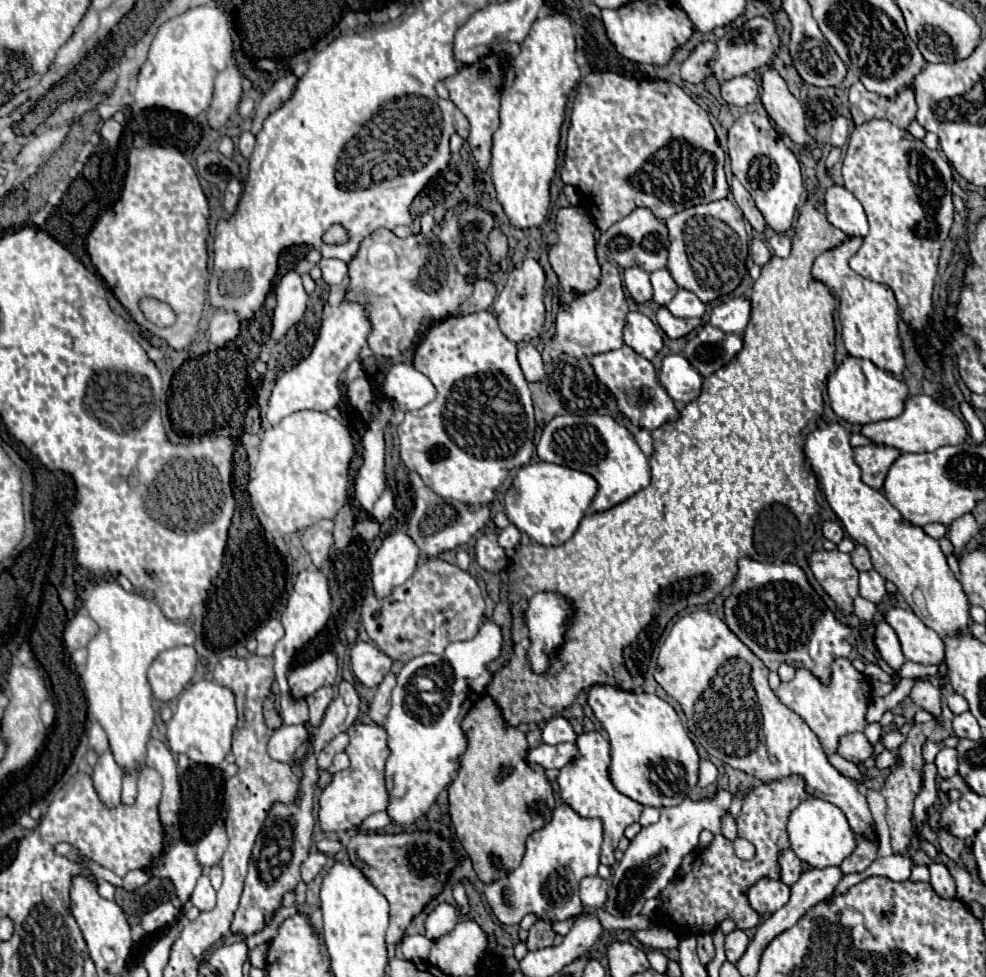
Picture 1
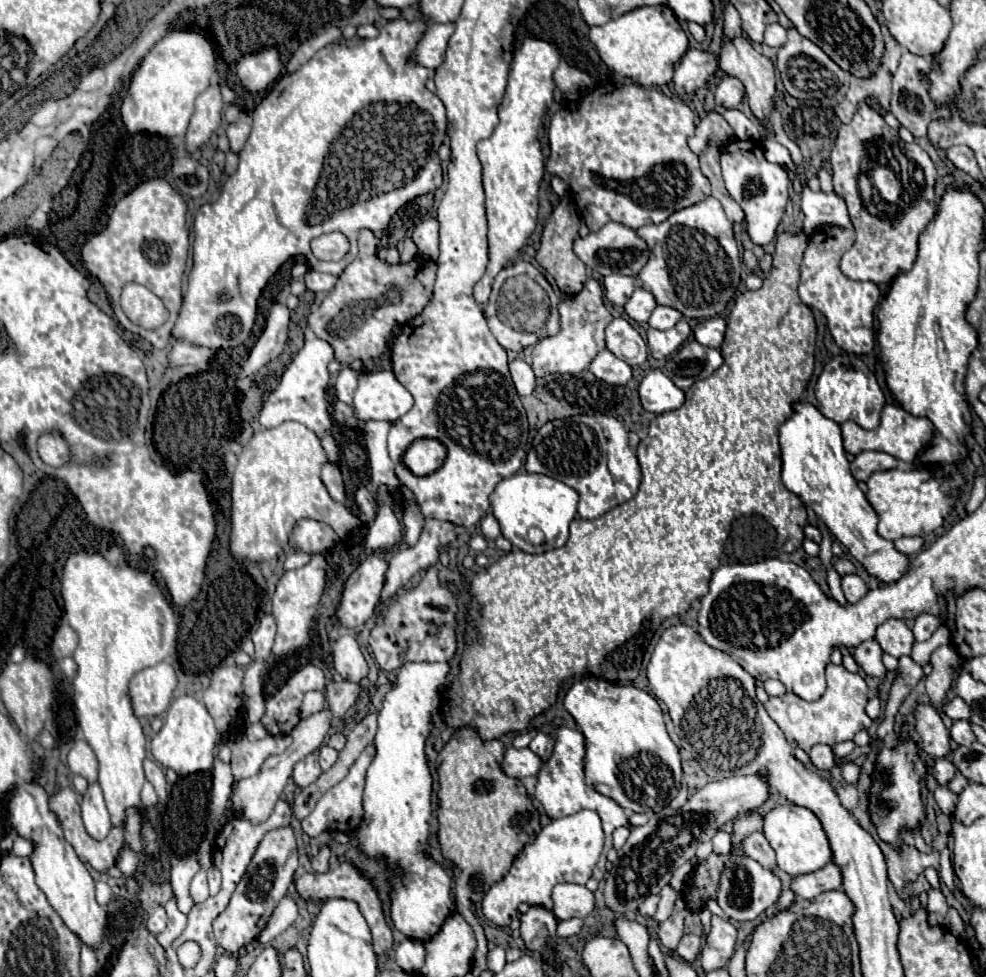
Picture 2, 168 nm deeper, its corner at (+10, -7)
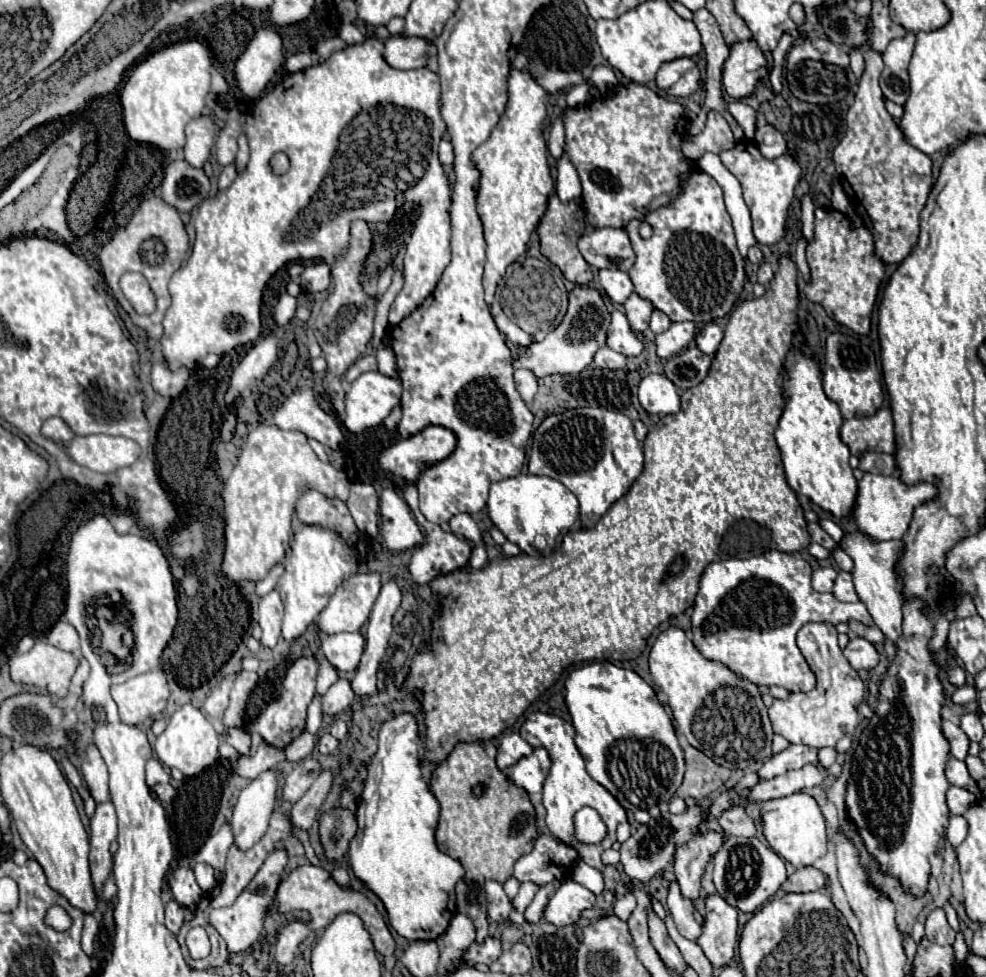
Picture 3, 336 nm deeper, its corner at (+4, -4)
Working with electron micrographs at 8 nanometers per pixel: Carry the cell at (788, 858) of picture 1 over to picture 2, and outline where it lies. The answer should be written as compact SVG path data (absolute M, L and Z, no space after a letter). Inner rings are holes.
M755 832L755 834L751 834L749 838L745 838L745 842L741 844L741 848L743 848L743 852L745 852L749 858L757 860L763 868L769 868L771 872L775 872L775 868L777 868L775 852L773 852L771 844L765 840L765 836L763 836L761 832Z

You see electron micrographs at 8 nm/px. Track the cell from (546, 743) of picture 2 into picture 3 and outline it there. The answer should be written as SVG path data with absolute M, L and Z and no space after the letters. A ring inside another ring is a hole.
M533 749L533 753L529 757L523 757L515 765L511 765L505 771L505 777L513 785L525 789L527 793L541 793L543 781L549 773L549 767L551 767L551 759L549 759L547 751Z

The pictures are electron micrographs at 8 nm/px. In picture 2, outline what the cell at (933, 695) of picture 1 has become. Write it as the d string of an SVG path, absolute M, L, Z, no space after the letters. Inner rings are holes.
M917 704L915 708L915 728L921 736L919 748L929 756L947 756L949 748L949 732L939 716L939 712L929 704Z

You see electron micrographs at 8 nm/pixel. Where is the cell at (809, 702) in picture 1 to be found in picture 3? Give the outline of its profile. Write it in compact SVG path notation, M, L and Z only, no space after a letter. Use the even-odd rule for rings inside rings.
M807 623L807 625L803 625L799 629L799 633L797 633L797 645L799 645L799 651L803 653L803 657L807 659L811 671L815 673L817 685L815 685L813 691L791 693L783 701L781 699L773 701L773 705L769 707L769 719L771 719L773 731L783 735L791 743L801 743L801 745L809 745L809 747L815 747L815 749L819 749L819 747L835 747L835 743L841 737L853 735L857 725L859 725L857 705L863 703L863 699L865 699L865 683L861 681L857 671L843 657L841 649L837 645L837 631L835 631L835 627L831 623Z

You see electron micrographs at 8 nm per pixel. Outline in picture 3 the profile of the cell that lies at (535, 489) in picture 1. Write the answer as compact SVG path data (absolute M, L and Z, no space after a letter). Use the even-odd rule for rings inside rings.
M517 475L493 483L487 499L487 513L493 525L527 555L552 553L555 537L569 531L579 519L577 497L559 481L539 475Z

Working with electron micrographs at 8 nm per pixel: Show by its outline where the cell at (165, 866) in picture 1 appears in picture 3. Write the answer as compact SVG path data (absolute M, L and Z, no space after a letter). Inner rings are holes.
M87 913L85 915L85 925L83 925L83 939L81 939L81 945L83 945L83 951L87 955L93 955L93 941L95 941L95 935L97 935L97 919L95 915Z

